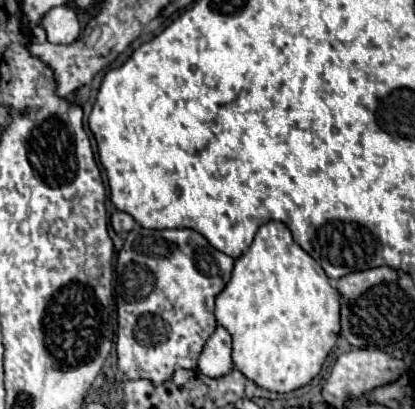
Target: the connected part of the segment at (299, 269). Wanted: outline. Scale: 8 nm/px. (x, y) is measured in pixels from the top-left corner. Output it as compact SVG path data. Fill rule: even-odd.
M279 222L263 224L251 248L235 260L231 280L215 300L215 318L233 338L233 362L257 386L291 392L309 384L341 330L341 294L329 284L325 270L293 242Z

